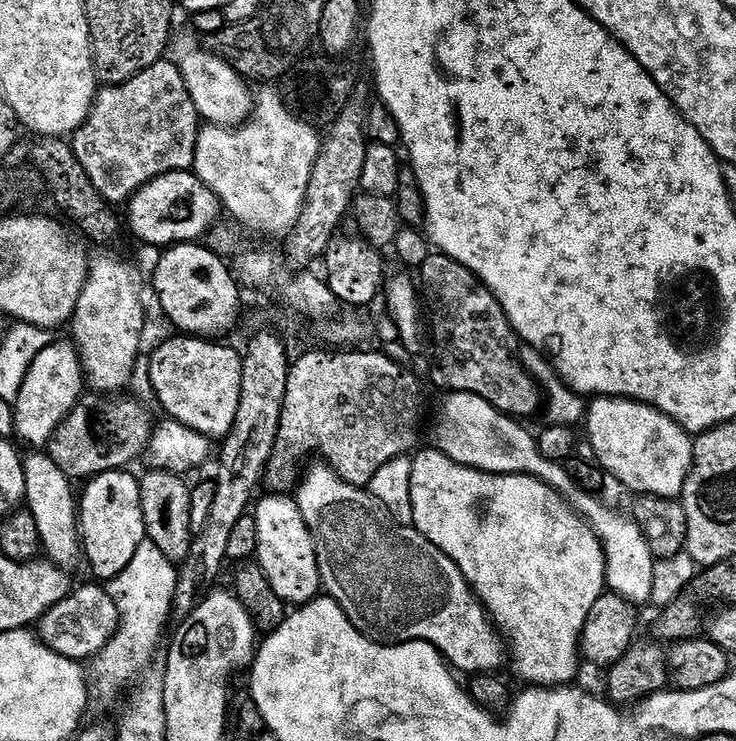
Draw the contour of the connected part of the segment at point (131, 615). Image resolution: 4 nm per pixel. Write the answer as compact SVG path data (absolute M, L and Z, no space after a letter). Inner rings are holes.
M145 538L142 546L138 546L138 554L130 558L130 566L107 581L107 590L120 611L120 627L113 639L94 657L96 676L100 679L102 691L116 692L126 687L151 666L160 648L164 627L174 612L168 606L168 596L178 596L172 590L172 580L178 576L176 568L177 565L168 560L162 550L158 550L153 540Z

